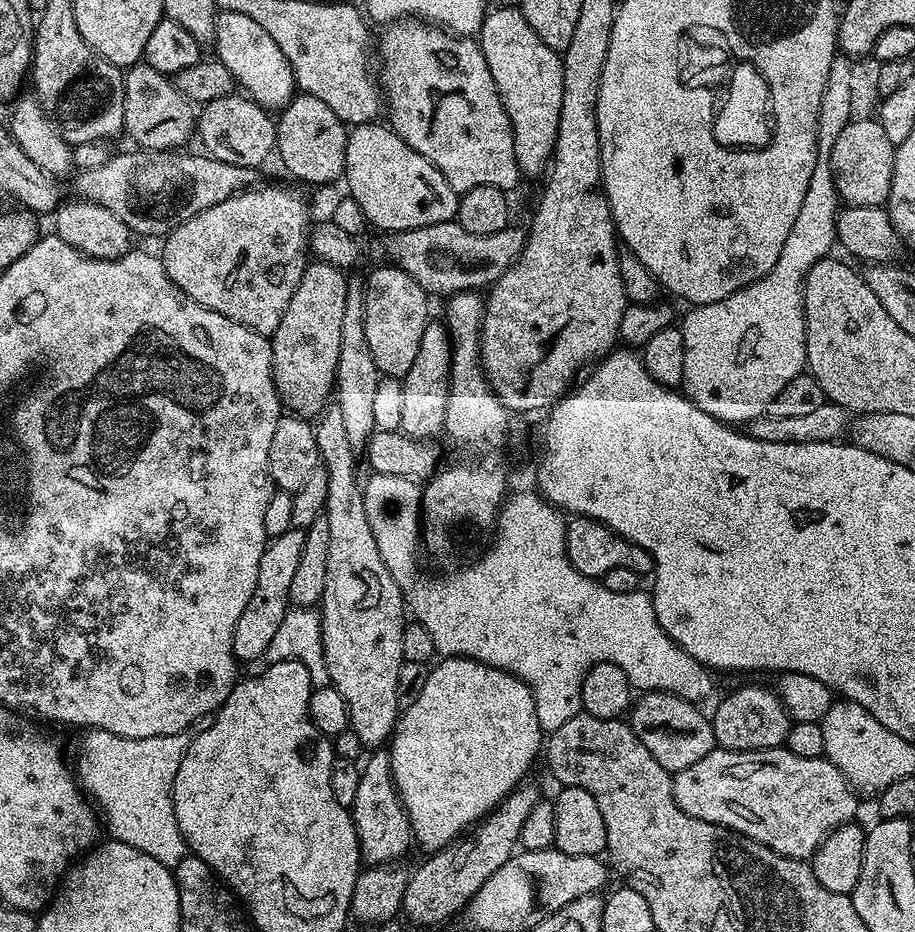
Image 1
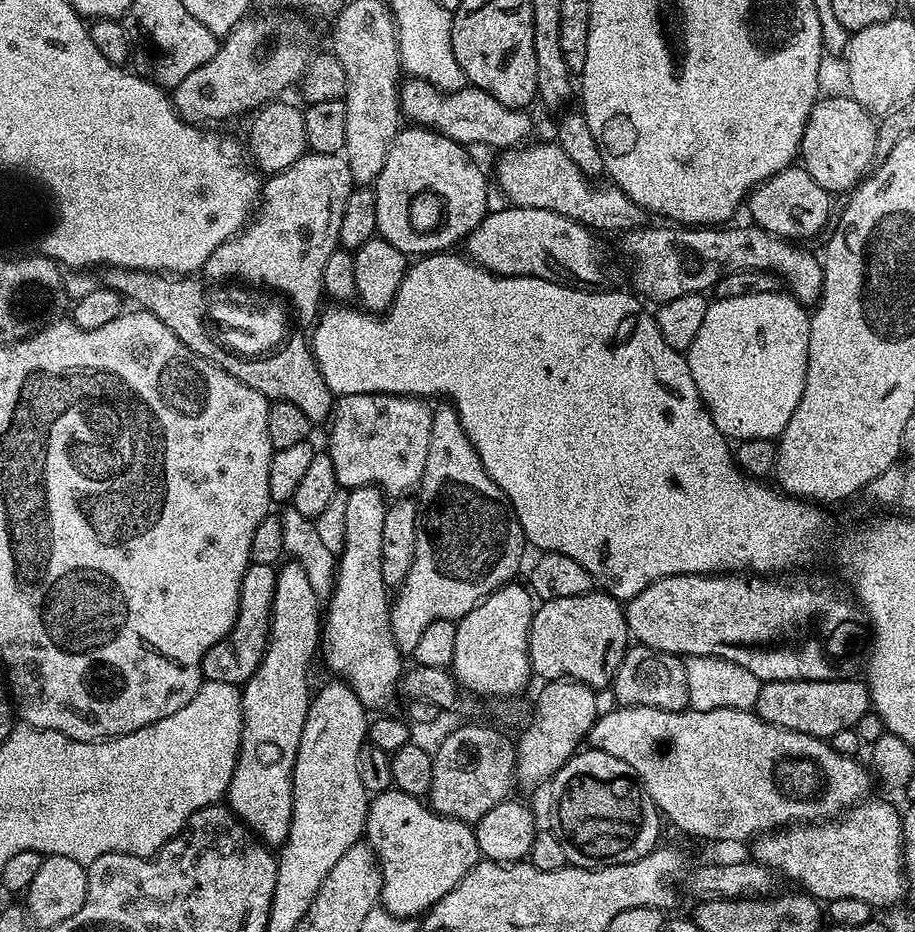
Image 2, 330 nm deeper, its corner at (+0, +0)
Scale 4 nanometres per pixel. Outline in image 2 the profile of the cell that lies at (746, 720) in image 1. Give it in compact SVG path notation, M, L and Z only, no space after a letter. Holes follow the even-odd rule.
M856 679L770 680L761 683L754 711L757 716L774 726L828 740L838 734L838 730L855 728L858 718L862 718L862 714L871 709L872 699L868 696L868 685L863 679Z

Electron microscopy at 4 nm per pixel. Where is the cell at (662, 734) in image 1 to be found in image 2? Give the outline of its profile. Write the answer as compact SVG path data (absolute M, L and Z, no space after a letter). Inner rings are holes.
M645 644L629 647L622 658L622 666L618 666L618 674L612 680L610 692L616 695L615 703L620 706L650 706L663 712L685 711L689 703L684 660L678 656L671 656L669 652L648 648Z

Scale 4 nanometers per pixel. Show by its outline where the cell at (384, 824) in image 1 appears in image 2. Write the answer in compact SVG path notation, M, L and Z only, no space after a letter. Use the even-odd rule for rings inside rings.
M354 488L348 492L344 549L338 553L336 581L332 583L332 594L327 597L326 611L322 616L322 656L324 652L329 670L351 686L364 708L376 714L384 714L391 709L388 707L395 702L396 692L398 696L402 684L402 653L388 624L390 588L382 578L382 526L386 522L388 507L384 493L378 488Z

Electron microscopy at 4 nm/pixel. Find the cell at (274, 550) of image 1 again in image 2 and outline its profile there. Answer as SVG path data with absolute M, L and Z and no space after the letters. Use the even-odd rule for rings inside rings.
M249 563L242 574L240 605L236 615L236 625L216 643L202 658L204 680L226 682L230 686L243 686L258 670L268 649L268 635L272 629L272 607L276 593L277 569L270 564Z

